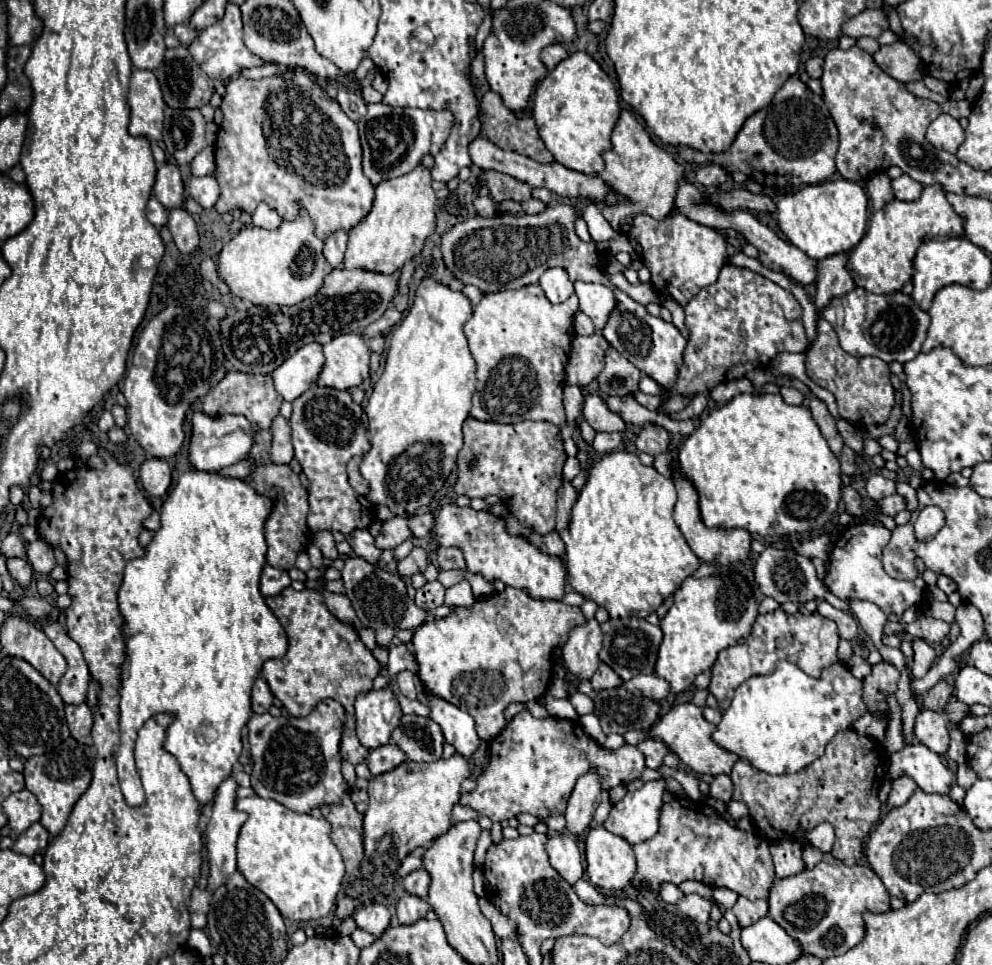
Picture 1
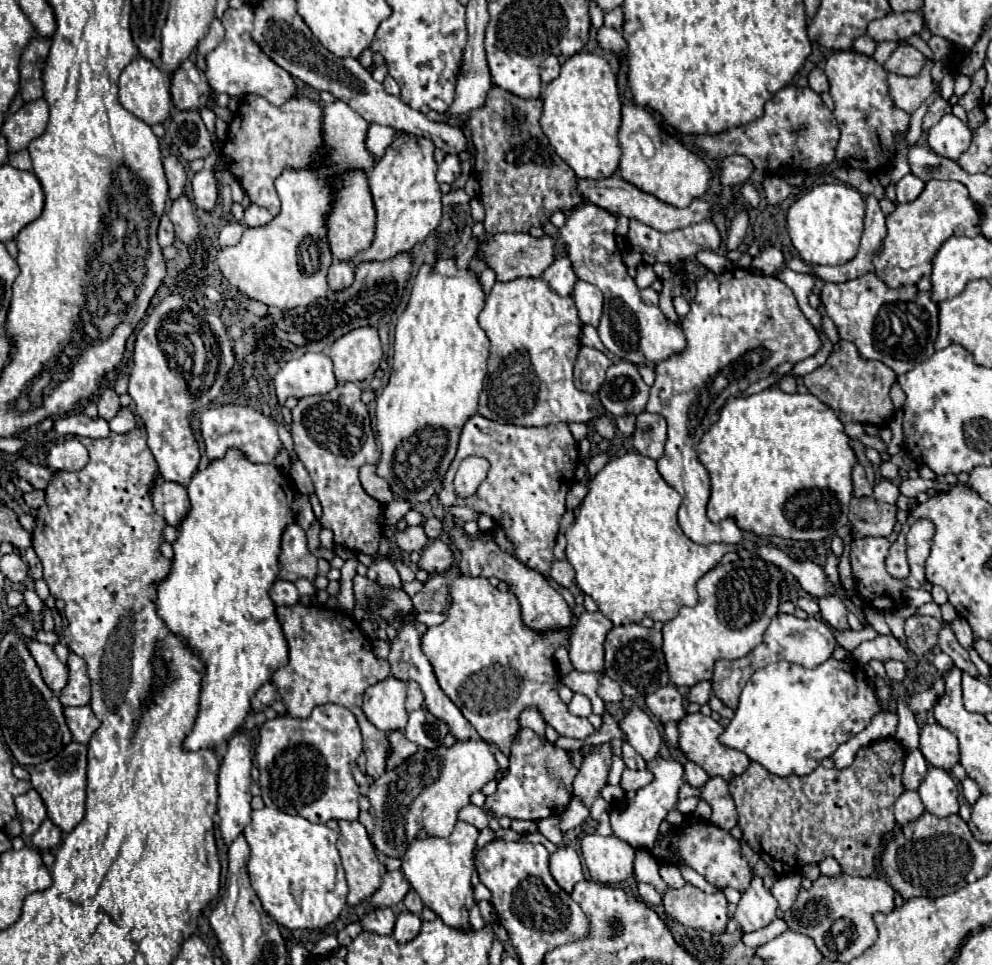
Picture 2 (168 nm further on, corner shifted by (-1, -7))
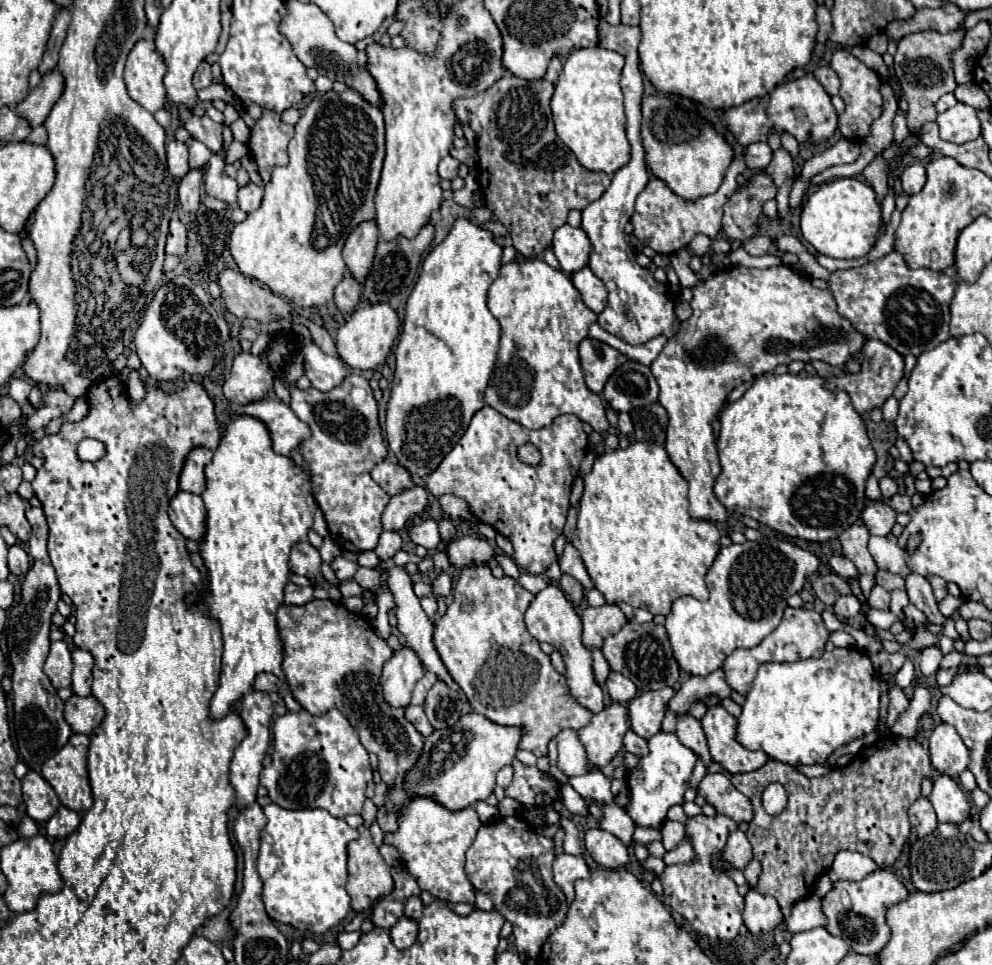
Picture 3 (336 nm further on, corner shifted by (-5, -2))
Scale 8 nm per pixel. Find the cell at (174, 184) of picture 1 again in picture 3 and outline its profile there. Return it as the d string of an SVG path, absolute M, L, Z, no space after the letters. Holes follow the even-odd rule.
M174 135L168 139L168 145L166 145L166 153L168 153L168 169L170 173L180 179L184 177L188 171L190 171L190 165L188 165L188 147L186 143L178 141Z

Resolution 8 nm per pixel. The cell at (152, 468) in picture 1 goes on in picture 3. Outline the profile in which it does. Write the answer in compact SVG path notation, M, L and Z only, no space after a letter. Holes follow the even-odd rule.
M180 491L172 501L168 509L170 521L174 527L192 541L204 539L204 501L198 495Z

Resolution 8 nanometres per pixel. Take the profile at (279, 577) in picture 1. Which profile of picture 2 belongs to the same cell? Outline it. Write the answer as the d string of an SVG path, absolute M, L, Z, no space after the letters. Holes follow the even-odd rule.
M276 580L268 594L276 606L292 606L300 598L296 586L292 582L286 582L286 580Z

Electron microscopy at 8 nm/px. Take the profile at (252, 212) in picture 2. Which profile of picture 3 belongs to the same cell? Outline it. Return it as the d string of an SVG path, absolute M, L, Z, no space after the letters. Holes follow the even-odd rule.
M248 183L248 185L240 187L238 189L238 205L240 205L240 209L246 211L246 213L256 211L260 207L260 203L262 203L262 193L264 193L264 189L254 185L254 183Z

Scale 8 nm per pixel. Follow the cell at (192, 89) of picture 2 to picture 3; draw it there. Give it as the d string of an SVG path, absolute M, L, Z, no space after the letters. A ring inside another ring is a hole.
M202 61L200 67L198 67L198 71L196 71L196 75L194 75L194 87L196 87L196 89L204 89L204 87L208 87L210 83L212 83L210 65L208 65L206 61Z

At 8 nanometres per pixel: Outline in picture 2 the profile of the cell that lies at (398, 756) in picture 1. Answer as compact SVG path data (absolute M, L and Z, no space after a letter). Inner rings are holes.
M396 730L396 732L388 732L388 760L386 760L386 770L396 768L398 764L402 764L408 756L412 756L416 752L416 744L408 742L404 738L404 732Z

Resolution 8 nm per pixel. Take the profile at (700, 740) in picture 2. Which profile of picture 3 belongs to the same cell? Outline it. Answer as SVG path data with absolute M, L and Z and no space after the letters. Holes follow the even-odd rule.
M722 705L710 707L702 717L702 729L706 733L712 759L732 775L756 771L768 761L764 751L748 751L736 741L736 725L736 717L732 717Z

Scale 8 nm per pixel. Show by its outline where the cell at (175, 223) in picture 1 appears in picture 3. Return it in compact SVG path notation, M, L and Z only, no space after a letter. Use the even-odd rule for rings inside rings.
M196 167L196 169L190 169L182 179L180 179L180 185L178 185L178 201L180 205L186 209L186 211L196 211L198 205L200 205L200 187L204 183L204 167Z

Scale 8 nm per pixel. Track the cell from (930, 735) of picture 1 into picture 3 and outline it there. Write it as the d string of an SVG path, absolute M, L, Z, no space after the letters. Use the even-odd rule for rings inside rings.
M940 723L932 729L930 759L932 759L932 765L942 775L952 775L954 779L968 767L970 753L952 725Z

